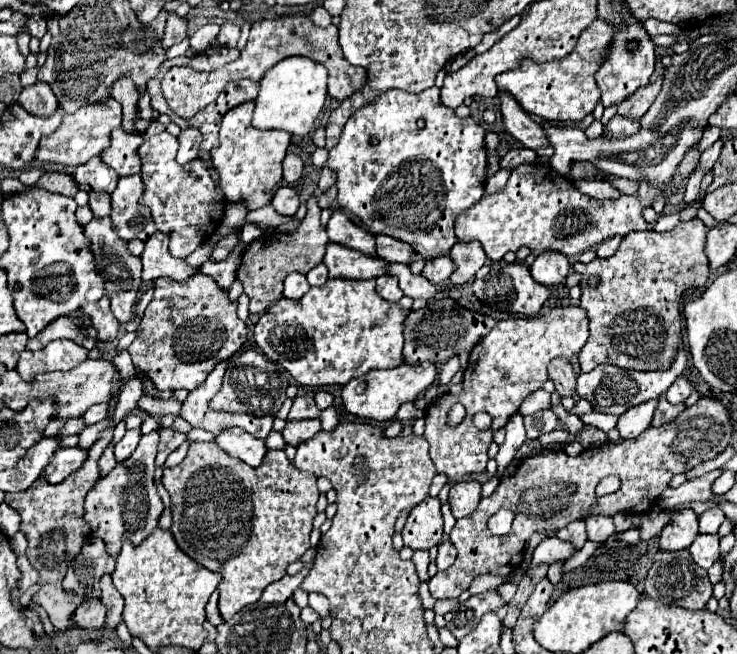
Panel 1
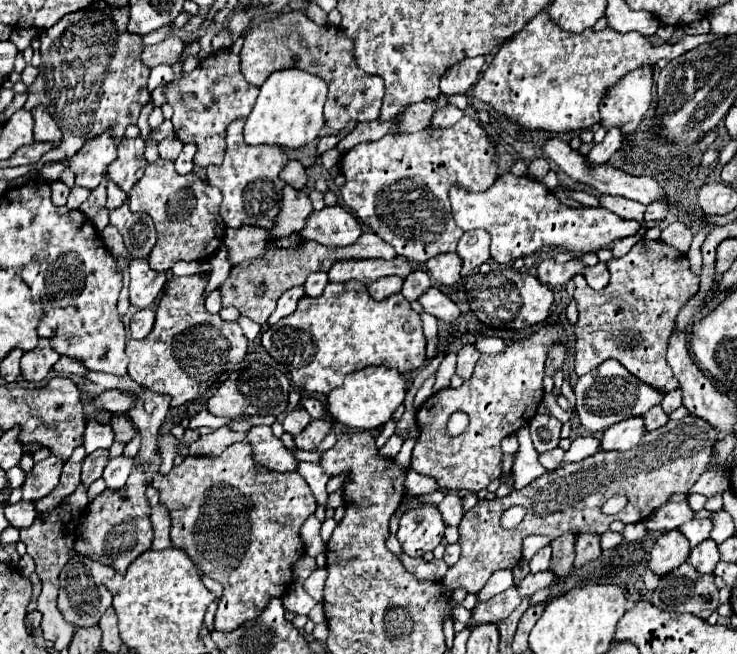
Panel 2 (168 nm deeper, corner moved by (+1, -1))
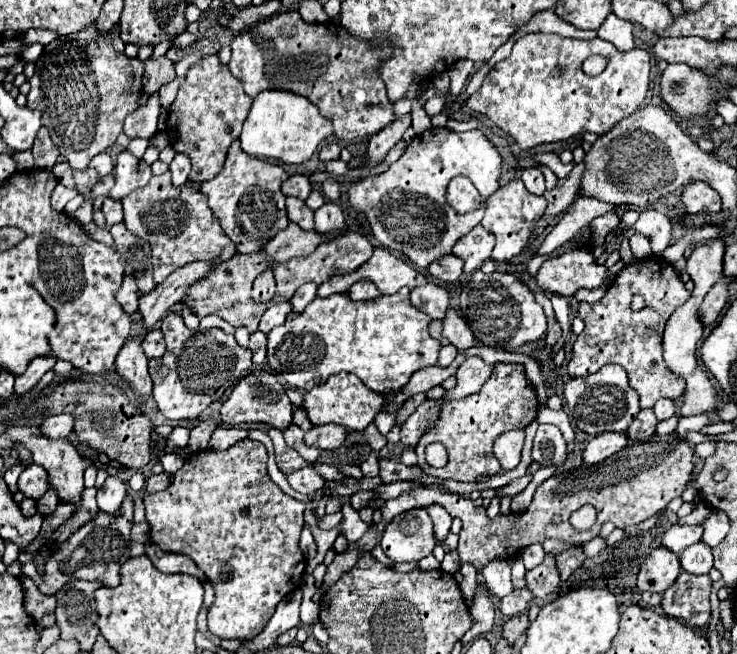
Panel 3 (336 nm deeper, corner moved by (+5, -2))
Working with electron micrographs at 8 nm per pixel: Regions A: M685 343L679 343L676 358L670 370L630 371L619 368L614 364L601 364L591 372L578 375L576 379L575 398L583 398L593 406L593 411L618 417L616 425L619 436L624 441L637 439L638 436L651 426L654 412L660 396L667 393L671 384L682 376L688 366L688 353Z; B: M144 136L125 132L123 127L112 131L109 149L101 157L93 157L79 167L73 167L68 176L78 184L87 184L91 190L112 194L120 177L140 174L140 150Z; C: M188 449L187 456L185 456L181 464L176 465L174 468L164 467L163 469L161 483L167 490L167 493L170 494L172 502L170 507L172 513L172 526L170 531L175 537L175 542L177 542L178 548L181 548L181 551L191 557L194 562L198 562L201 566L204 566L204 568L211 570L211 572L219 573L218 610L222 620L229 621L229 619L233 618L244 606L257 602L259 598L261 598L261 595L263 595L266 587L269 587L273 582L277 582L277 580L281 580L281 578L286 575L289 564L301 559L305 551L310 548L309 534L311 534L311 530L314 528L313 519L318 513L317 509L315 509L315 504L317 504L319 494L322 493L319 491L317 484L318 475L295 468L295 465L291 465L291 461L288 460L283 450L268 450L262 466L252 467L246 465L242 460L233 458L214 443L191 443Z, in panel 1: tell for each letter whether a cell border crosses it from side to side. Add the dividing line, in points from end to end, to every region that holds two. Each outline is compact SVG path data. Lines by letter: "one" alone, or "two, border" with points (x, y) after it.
A: two, border (657, 399), (655, 397), (651, 400), (643, 401), (617, 416)
B: two, border (100, 157), (109, 166), (119, 177)
C: one

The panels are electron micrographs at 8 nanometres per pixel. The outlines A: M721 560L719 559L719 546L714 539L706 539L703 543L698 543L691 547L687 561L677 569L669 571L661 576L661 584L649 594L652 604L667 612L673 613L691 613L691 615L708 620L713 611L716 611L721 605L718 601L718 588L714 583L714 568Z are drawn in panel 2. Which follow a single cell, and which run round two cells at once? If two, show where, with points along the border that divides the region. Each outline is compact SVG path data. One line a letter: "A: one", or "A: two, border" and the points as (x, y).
A: two, border (687, 559), (698, 571), (712, 574)

